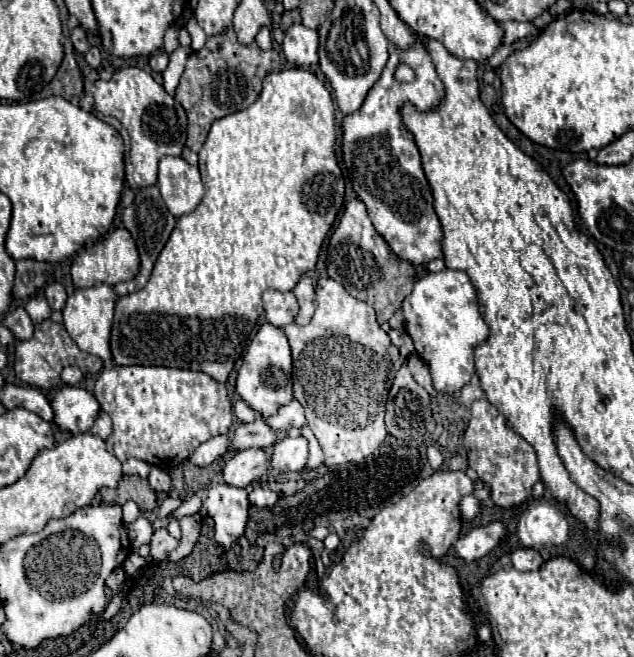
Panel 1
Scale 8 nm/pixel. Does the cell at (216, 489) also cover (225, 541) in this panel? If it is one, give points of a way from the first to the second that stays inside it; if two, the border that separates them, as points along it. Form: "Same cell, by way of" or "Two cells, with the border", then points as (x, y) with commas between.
Same cell, by way of (216, 505), (221, 530)

